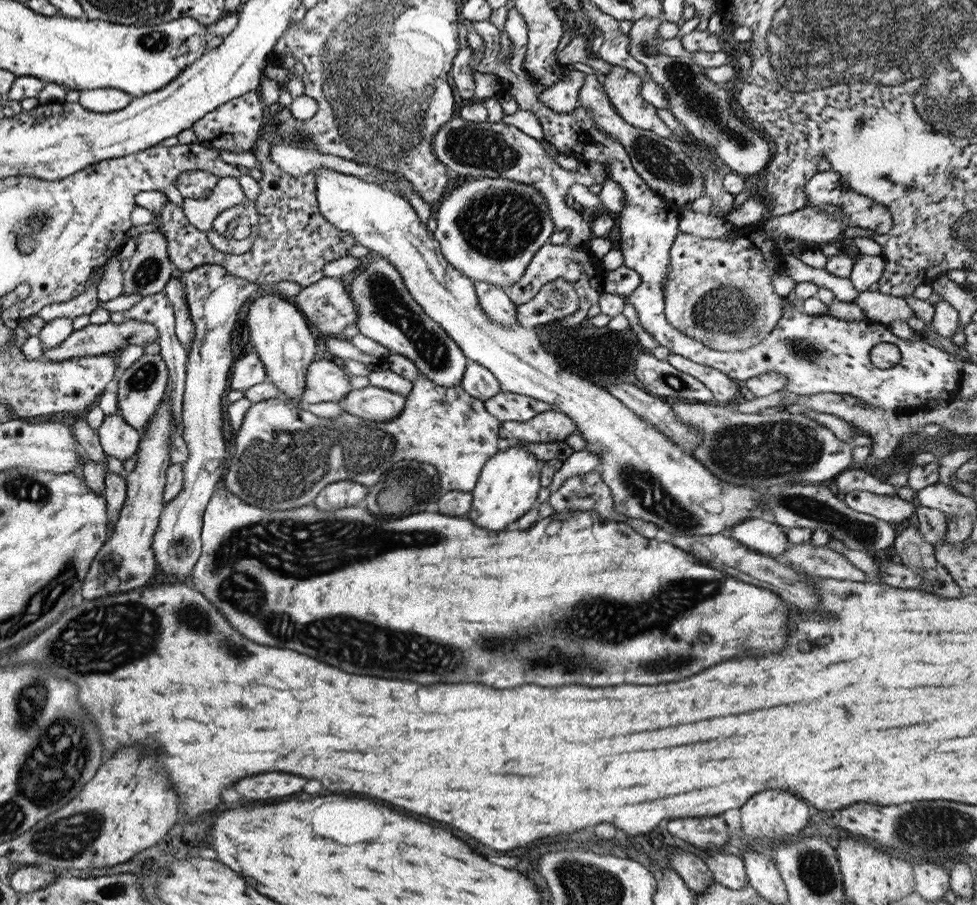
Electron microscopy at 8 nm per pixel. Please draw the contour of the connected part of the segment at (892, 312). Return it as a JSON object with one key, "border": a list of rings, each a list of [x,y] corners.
{"border":[[[863,291],[858,293],[854,302],[865,313],[870,322],[889,326],[893,320],[907,320],[913,312],[905,299],[881,291]]]}

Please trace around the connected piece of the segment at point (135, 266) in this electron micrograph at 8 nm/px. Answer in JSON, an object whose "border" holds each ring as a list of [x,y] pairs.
{"border":[[[158,231],[144,232],[134,238],[135,249],[128,258],[128,267],[122,272],[122,294],[139,294],[143,298],[147,294],[155,294],[164,289],[170,278],[171,262],[166,251],[166,238]]]}

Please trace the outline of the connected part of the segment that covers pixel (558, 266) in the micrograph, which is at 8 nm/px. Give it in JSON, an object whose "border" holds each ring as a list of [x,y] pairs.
{"border":[[[547,241],[545,244],[542,244],[530,258],[528,265],[523,271],[522,277],[507,288],[506,291],[509,300],[514,305],[518,305],[519,303],[523,304],[531,300],[546,282],[559,277],[564,278],[567,282],[572,284],[573,290],[578,296],[578,307],[573,314],[564,316],[561,320],[551,323],[561,325],[561,327],[575,328],[576,326],[586,323],[587,310],[589,310],[593,304],[597,304],[599,294],[602,293],[604,271],[598,258],[587,251],[586,245],[572,247],[565,243],[555,245]]]}

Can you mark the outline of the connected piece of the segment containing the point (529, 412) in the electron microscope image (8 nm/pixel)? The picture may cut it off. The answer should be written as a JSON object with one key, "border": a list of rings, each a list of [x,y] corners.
{"border":[[[499,391],[483,403],[486,411],[500,422],[524,421],[540,412],[554,410],[546,402],[512,392]]]}

